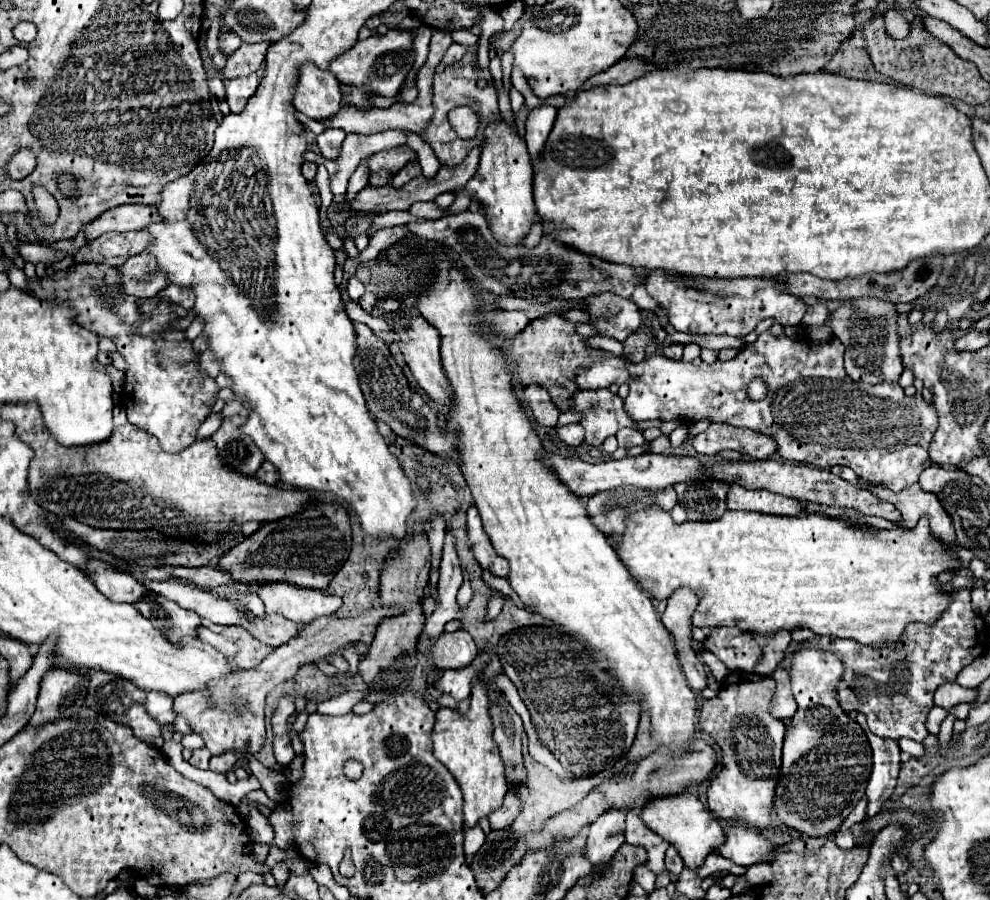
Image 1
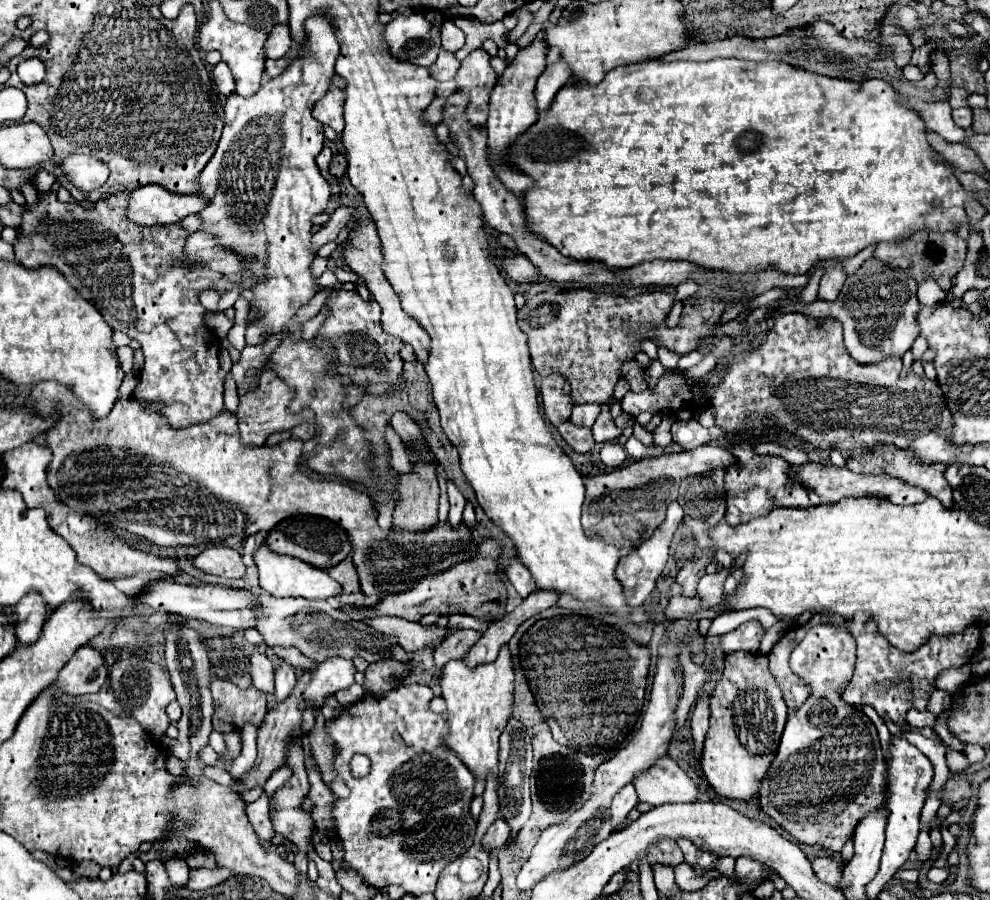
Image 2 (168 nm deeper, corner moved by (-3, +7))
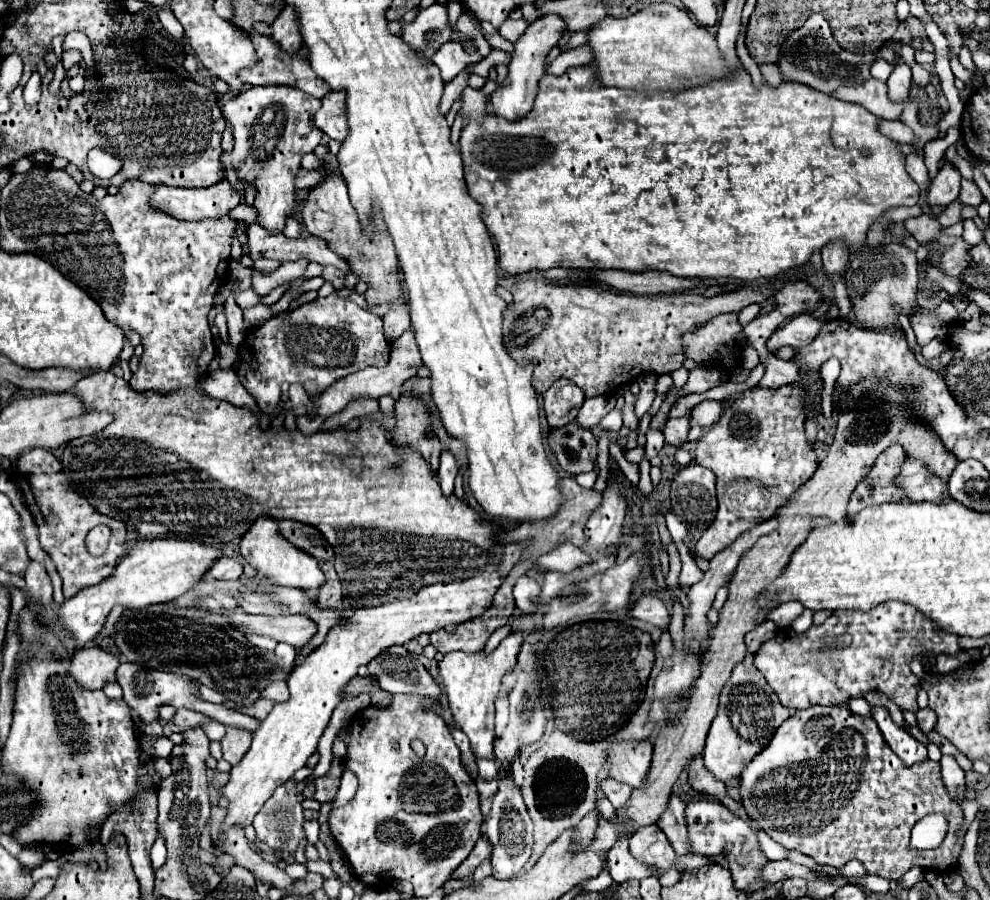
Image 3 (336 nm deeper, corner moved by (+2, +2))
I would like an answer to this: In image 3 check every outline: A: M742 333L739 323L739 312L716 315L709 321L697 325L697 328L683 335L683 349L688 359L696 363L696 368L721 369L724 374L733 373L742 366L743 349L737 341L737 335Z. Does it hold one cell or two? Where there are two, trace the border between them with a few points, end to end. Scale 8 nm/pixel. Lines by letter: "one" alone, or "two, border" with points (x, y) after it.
A: one

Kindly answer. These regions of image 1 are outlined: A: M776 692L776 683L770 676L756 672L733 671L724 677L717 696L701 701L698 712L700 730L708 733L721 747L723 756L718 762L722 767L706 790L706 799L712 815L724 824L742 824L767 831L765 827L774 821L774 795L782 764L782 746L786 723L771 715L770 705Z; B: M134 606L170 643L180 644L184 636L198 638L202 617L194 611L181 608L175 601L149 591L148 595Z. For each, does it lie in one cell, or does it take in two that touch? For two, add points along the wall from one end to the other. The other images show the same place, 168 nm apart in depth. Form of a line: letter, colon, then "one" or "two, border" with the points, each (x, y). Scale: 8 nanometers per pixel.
A: one
B: one

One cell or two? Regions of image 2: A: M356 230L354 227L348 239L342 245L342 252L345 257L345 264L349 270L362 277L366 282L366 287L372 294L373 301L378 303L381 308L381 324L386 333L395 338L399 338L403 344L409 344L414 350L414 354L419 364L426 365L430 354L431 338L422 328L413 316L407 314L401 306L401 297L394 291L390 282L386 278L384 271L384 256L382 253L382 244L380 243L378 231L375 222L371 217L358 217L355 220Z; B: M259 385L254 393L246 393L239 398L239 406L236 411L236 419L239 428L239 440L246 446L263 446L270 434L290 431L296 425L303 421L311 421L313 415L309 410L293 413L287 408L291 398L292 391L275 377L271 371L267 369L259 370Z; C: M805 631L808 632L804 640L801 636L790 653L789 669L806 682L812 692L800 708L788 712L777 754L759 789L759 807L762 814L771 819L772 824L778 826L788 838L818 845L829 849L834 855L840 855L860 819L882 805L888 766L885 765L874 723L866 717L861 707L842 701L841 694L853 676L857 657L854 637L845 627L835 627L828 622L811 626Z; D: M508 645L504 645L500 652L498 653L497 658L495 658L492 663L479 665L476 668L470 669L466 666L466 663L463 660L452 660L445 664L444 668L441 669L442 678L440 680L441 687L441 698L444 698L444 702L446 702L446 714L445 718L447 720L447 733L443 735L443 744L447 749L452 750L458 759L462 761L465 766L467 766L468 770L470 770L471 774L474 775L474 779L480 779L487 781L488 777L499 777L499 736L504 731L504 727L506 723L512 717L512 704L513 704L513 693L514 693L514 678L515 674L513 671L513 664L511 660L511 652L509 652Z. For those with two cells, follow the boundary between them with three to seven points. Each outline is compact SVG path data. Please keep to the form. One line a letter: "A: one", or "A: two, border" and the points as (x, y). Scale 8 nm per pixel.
A: one
B: one
C: one
D: one

